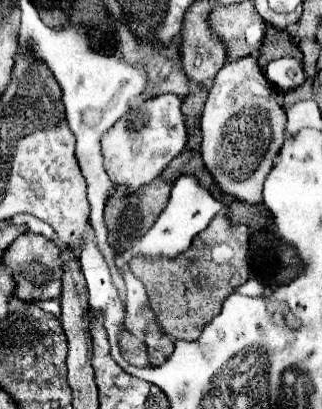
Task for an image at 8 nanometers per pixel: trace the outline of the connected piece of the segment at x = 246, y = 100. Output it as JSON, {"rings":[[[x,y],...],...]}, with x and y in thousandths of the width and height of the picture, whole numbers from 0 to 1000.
{"rings":[[[767,134],[730,149],[705,149],[680,169],[630,267],[630,394],[699,472],[780,501],[811,491],[817,447],[885,340],[879,325],[891,291],[879,262],[860,247],[866,232],[823,193],[798,139]]]}

